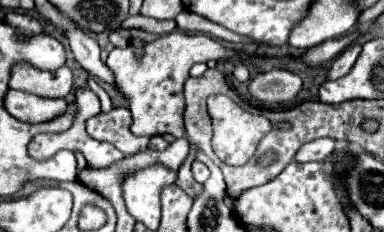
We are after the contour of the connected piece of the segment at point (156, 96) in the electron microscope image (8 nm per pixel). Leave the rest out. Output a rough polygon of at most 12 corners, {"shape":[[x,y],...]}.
{"shape":[[181,30],[113,48],[137,136],[185,136],[183,82],[235,50]]}

